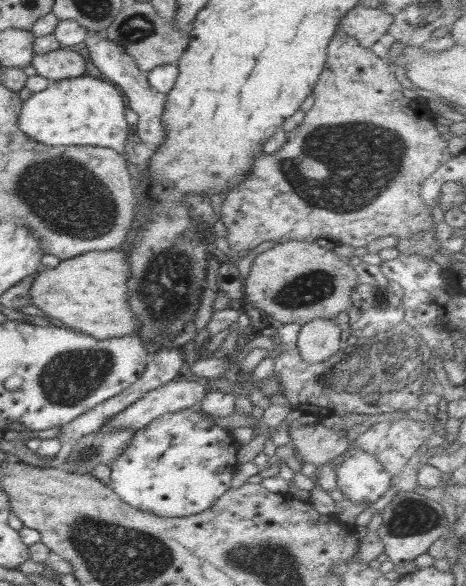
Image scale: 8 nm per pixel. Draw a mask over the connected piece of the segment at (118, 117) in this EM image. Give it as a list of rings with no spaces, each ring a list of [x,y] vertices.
[[[89,75],[50,80],[43,91],[23,101],[18,127],[25,136],[49,147],[108,147],[125,155],[131,127],[125,120],[127,102],[117,87]]]

